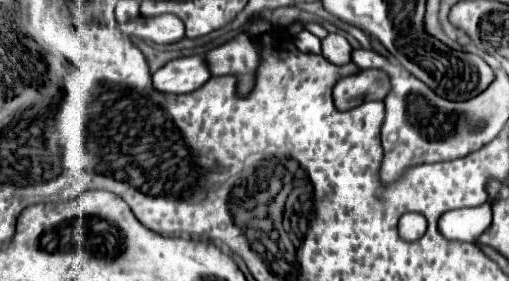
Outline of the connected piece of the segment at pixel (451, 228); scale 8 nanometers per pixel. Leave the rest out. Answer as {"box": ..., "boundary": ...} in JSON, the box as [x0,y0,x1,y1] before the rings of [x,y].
{"box":[439,204,491,242],"boundary":[[[481,204],[475,208],[451,210],[441,216],[439,230],[445,238],[455,238],[463,242],[475,242],[483,230],[491,224],[491,204]]]}

